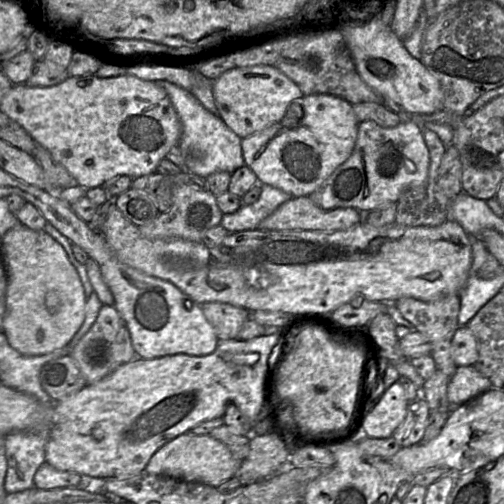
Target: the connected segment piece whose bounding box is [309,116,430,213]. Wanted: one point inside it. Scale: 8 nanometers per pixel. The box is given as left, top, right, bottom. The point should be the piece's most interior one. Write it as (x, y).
(385, 162)

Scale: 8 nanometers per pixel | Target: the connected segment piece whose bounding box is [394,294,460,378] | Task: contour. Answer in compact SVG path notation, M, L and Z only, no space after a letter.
M449 294L432 301L422 301L415 298L400 298L394 302L396 309L409 321L416 331L424 334L432 346L431 356L435 360L437 369L451 378L456 371L456 364L451 355L451 343L453 336L460 327L458 315L460 312L459 294Z

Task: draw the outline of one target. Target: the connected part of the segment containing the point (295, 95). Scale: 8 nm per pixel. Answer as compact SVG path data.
M273 65L233 68L213 81L219 117L241 139L281 121L289 105L303 95L298 85Z

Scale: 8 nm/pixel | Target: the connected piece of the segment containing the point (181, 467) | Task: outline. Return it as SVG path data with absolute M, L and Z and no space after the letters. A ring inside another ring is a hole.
M181 434L160 447L149 459L144 470L150 474L165 475L190 482L217 487L234 477L242 460L233 456L229 448L209 434Z

